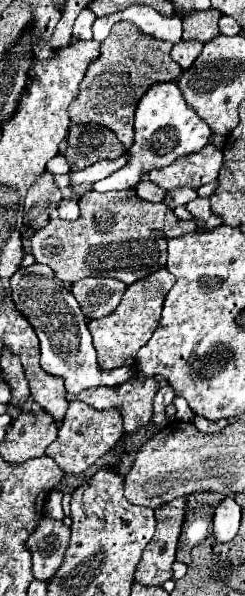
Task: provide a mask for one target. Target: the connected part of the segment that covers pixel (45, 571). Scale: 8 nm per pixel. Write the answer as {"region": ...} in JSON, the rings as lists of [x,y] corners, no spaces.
{"region":[[[44,516],[36,530],[26,540],[26,548],[32,554],[32,574],[36,580],[50,580],[62,566],[66,548],[70,542],[70,528],[64,522]]]}

